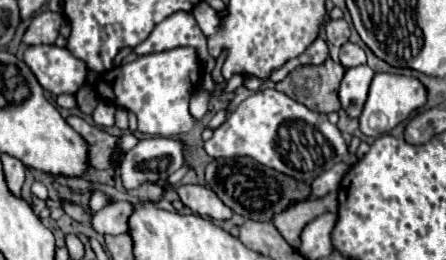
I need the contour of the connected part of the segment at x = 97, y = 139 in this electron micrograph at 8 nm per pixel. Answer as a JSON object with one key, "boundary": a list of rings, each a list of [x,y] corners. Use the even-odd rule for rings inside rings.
{"boundary":[[[68,116],[68,124],[90,144],[90,164],[96,170],[110,170],[112,168],[112,156],[120,150],[118,148],[118,136],[112,136],[104,132],[98,126],[90,126],[80,116]]]}

